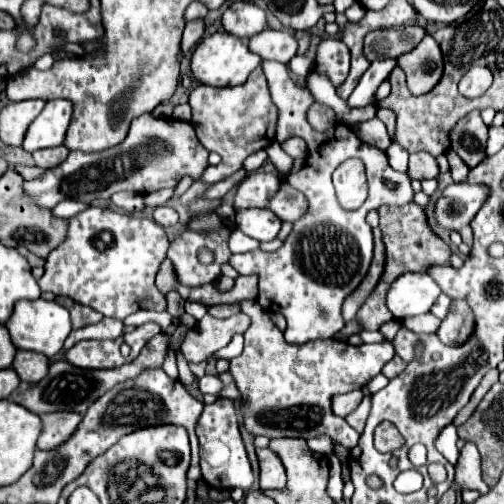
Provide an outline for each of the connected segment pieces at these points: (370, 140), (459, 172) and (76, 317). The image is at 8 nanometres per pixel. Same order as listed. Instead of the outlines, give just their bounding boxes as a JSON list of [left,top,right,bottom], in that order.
[[355,116,391,150],[445,150,469,182],[55,296,103,328]]

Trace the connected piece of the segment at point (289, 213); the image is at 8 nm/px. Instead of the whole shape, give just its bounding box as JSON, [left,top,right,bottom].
[269,182,309,224]

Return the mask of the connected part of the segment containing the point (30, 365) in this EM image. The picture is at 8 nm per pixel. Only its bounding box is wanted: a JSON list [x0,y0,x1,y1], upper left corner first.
[13,350,49,382]

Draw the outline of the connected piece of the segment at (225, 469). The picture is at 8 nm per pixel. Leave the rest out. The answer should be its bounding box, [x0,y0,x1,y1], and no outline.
[197,398,255,492]

